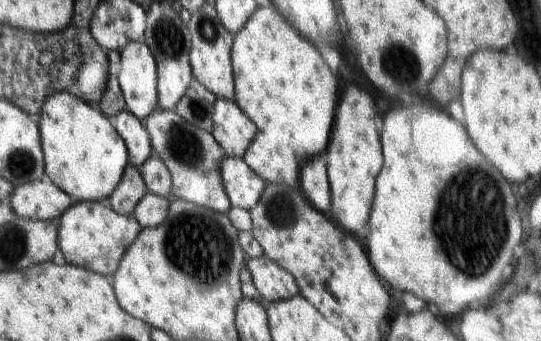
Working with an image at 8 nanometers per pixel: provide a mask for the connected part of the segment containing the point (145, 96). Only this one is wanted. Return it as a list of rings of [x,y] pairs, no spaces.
[[[129,41],[119,52],[119,86],[130,111],[144,123],[158,106],[158,68],[146,42]]]

